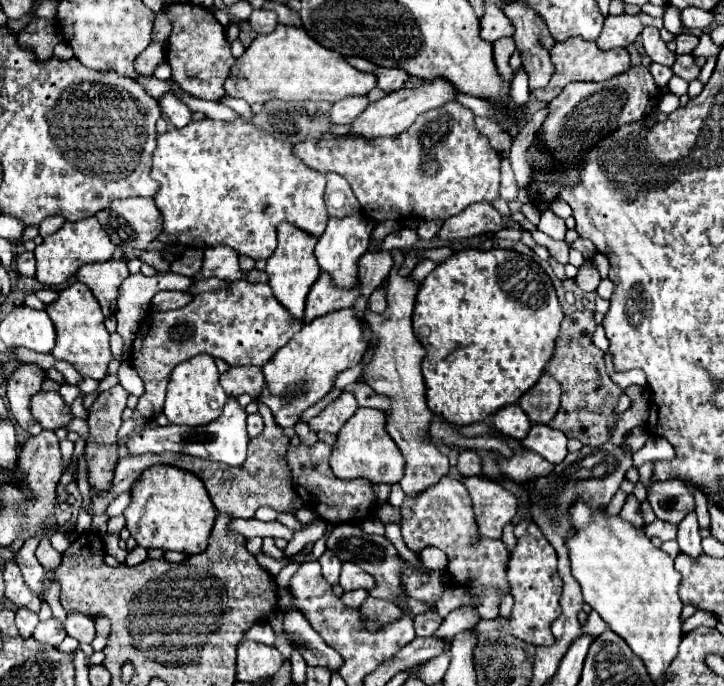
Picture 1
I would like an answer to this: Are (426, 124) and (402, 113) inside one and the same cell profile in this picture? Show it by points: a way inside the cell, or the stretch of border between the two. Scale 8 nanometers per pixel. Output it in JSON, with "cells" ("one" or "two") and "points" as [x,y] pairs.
{"cells":"two","points":[[388,137],[397,136],[400,132],[404,132],[410,124],[414,123],[418,116],[432,108],[439,108],[445,104]]}

